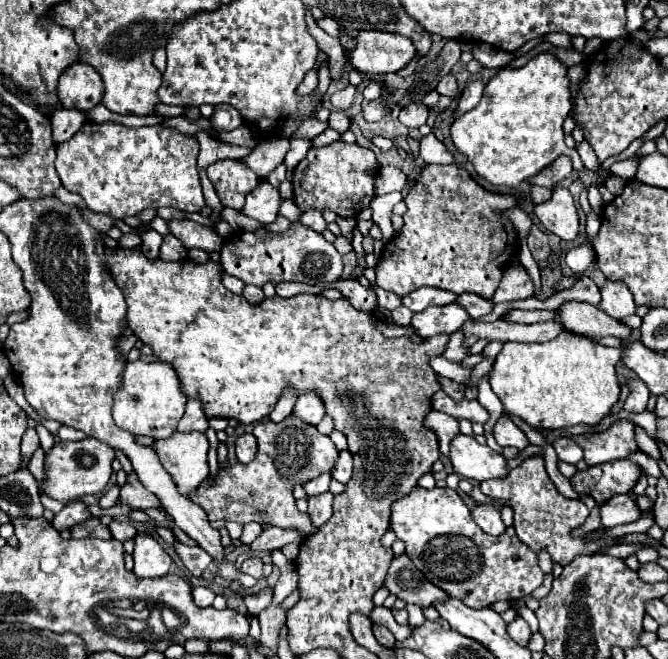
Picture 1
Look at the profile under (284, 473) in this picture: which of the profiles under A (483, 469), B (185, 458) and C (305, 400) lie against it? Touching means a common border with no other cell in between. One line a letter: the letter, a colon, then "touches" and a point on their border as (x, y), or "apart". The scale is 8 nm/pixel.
A: apart
B: touches (197, 487)
C: touches (303, 421)

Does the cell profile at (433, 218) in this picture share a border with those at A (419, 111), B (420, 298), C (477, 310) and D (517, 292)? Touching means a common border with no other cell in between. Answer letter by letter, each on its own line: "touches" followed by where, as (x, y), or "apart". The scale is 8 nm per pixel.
A: apart
B: touches (431, 286)
C: touches (475, 293)
D: touches (497, 287)

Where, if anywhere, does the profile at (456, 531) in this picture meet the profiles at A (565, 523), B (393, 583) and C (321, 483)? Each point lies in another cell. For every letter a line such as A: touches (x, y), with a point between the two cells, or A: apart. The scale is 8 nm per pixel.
A: touches (526, 544)
B: touches (426, 578)
C: apart

